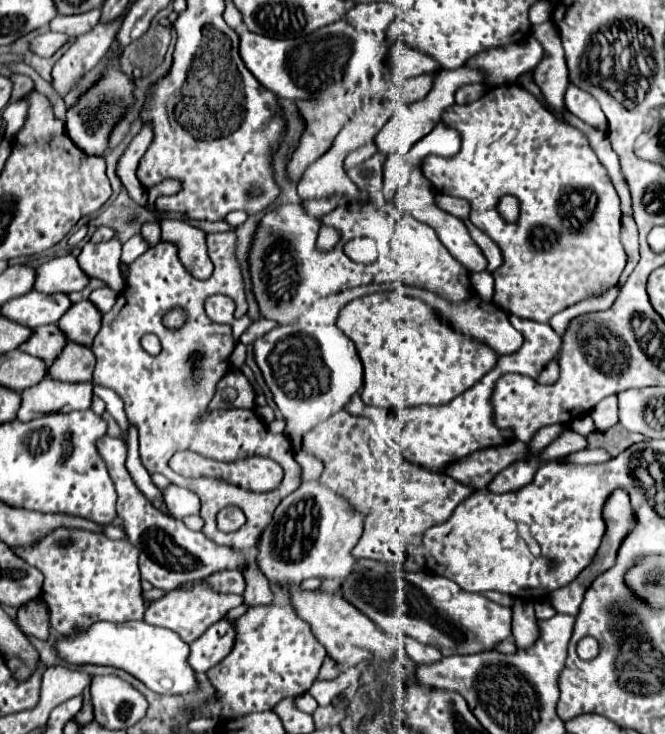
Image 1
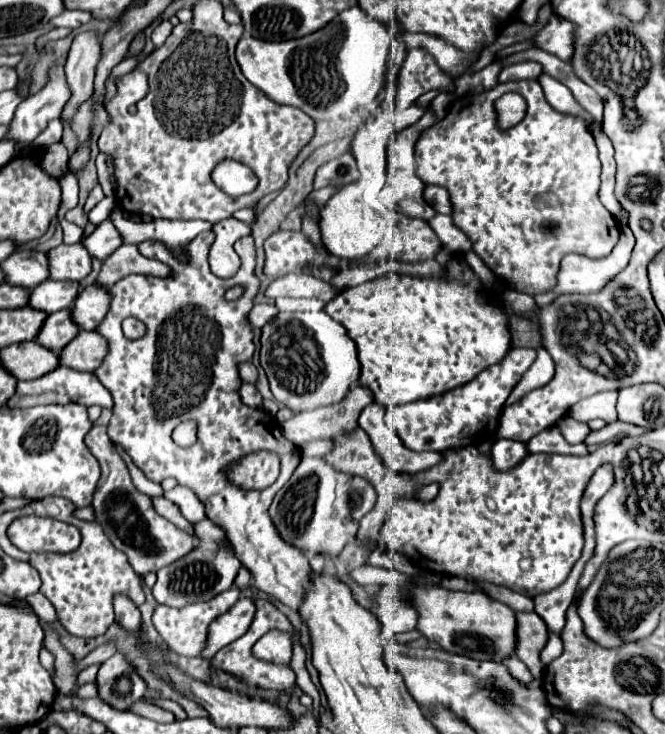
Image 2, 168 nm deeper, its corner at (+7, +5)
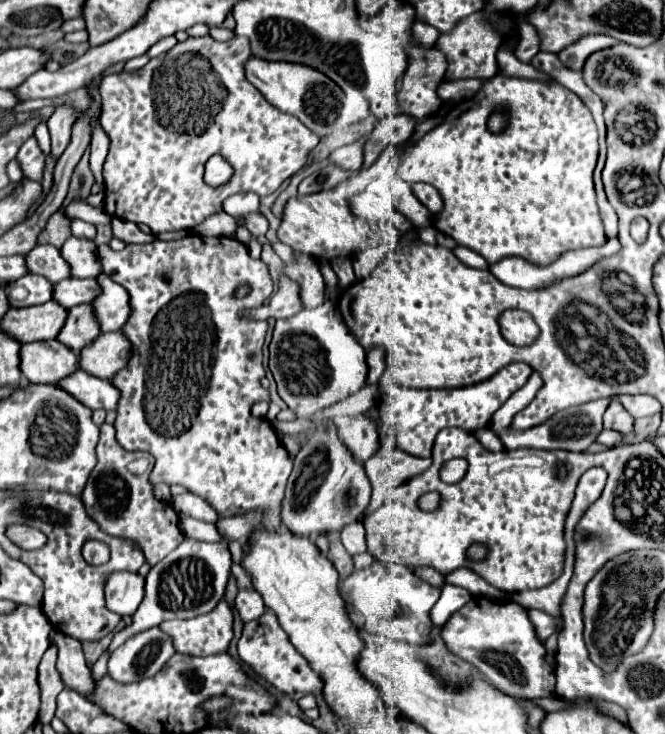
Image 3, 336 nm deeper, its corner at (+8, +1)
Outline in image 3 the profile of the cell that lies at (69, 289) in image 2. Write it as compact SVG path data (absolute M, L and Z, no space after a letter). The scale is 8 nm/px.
M66 278L58 284L54 284L54 298L62 308L72 308L78 304L92 302L98 296L98 282L96 280L78 280L78 278Z

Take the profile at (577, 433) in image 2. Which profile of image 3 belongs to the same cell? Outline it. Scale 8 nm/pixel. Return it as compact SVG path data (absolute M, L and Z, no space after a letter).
M604 430L604 432L600 432L600 436L598 436L598 440L596 440L596 442L604 444L604 446L616 446L616 444L620 444L620 438L622 438L622 434L620 434L620 432Z

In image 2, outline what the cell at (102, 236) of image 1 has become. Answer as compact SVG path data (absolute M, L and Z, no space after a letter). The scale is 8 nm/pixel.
M117 200L114 204L104 203L104 201L100 201L95 208L93 208L88 214L88 221L94 225L99 225L103 220L105 220L108 216L108 213L113 210L113 208L117 205Z

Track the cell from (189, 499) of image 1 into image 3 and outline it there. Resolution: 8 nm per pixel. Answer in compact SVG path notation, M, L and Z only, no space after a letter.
M192 492L172 496L172 506L178 514L192 516L192 518L198 518L198 520L204 520L204 522L210 522L210 524L214 524L218 520L218 514L214 512L214 508L204 498L196 496Z

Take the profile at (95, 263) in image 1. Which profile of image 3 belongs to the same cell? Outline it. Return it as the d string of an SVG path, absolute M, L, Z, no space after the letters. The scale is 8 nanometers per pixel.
M114 218L112 220L112 238L122 240L124 244L146 244L156 240L154 234L144 234L138 224L134 222L126 222L122 218Z

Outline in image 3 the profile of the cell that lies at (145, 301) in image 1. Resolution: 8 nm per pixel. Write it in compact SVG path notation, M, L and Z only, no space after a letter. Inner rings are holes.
M198 234L184 236L180 240L170 240L170 242L154 240L150 244L130 244L130 246L126 246L120 252L112 252L104 244L104 246L98 248L98 258L102 262L104 272L114 282L124 286L126 292L130 294L130 310L132 310L130 318L120 328L126 334L126 338L130 338L130 342L132 342L132 356L130 356L130 362L120 370L120 374L114 374L114 378L112 378L112 384L120 390L120 402L118 402L118 408L116 408L118 416L116 416L116 422L114 422L118 444L124 450L130 450L130 452L142 450L142 452L150 452L154 456L156 464L154 464L154 470L150 474L150 482L152 484L160 484L160 482L164 482L164 484L180 484L188 492L200 494L200 498L206 498L206 502L210 502L210 506L214 506L214 510L218 512L220 518L228 518L228 516L234 516L234 514L248 514L248 512L262 510L264 518L262 518L262 522L258 526L254 526L254 530L272 530L272 532L278 532L282 528L280 526L280 500L284 496L286 480L288 480L288 476L292 472L292 460L290 460L286 448L282 446L282 442L278 438L278 432L274 430L270 420L254 418L250 414L250 408L252 408L254 402L268 400L268 390L260 386L260 378L264 376L264 368L262 368L262 344L264 344L264 334L266 334L268 324L260 322L260 320L248 320L244 316L244 312L262 306L268 300L268 296L272 294L272 290L274 290L274 282L272 282L272 276L268 272L268 266L262 260L254 260L248 254L248 248L242 242L236 242L234 238L204 238L204 236L198 236ZM240 284L248 284L252 288L252 292L246 298L236 300L232 296L232 292Z

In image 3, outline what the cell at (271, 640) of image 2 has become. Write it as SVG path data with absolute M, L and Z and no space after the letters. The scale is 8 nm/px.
M266 612L258 620L248 622L244 626L242 638L238 642L238 654L244 664L248 664L258 676L262 676L266 682L270 682L274 688L278 688L284 694L322 692L320 676L314 670L310 670L308 662L294 650L294 646L288 640L288 634L282 630L278 618L274 618L272 612Z

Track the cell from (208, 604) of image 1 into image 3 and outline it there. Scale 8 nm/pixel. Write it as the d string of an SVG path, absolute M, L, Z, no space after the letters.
M226 600L210 614L192 620L162 622L160 628L172 638L174 650L190 656L210 656L224 652L232 640L232 610Z

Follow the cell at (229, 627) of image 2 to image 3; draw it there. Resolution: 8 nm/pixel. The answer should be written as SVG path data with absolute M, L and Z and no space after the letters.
M248 590L238 592L236 594L236 610L238 610L238 616L244 624L252 622L254 618L260 618L264 614L262 596L258 596L256 592L248 592Z

